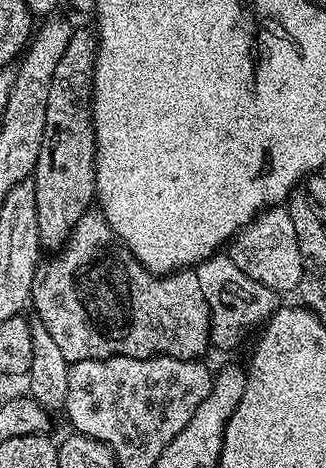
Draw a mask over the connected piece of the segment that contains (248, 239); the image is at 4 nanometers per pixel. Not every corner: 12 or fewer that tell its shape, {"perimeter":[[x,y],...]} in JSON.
{"perimeter":[[264,209],[229,242],[249,279],[294,294],[303,274],[297,227]]}

